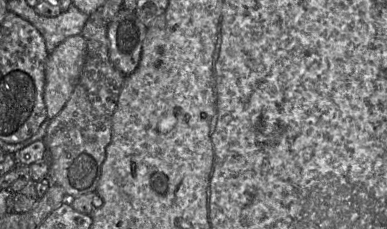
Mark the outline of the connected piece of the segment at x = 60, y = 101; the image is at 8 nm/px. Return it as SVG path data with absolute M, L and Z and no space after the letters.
M81 34L68 37L48 55L44 87L47 119L56 117L68 102L80 77L86 55L87 44Z

